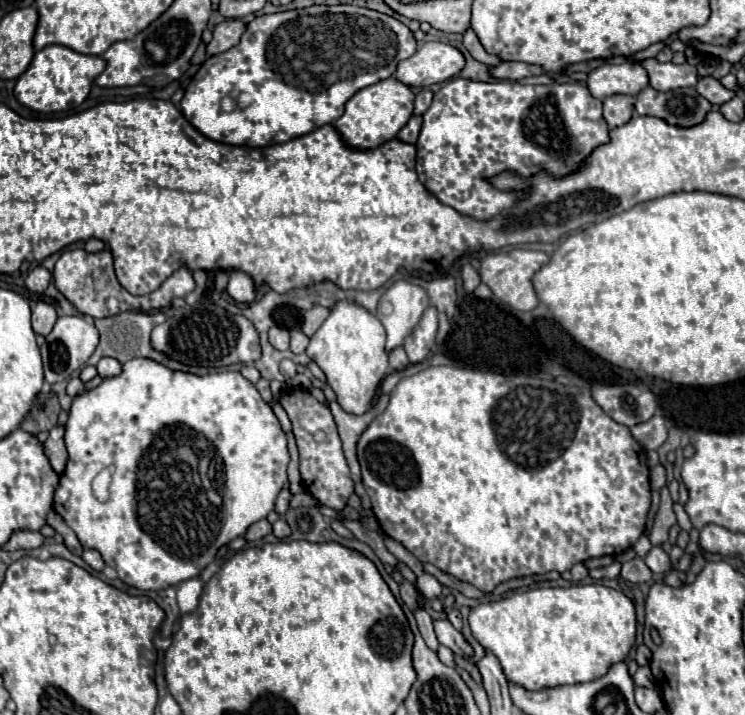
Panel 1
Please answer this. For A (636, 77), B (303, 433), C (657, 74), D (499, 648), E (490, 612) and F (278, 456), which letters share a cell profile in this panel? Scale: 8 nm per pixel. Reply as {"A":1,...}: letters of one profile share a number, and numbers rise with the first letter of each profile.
{"A":1,"B":2,"C":3,"D":4,"E":4,"F":5}

